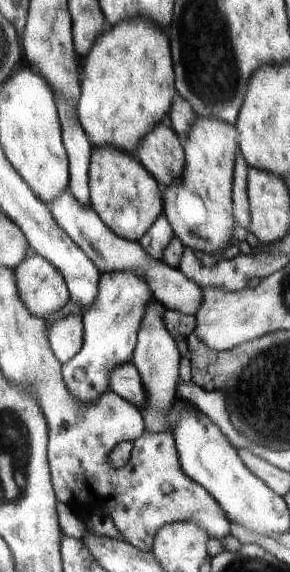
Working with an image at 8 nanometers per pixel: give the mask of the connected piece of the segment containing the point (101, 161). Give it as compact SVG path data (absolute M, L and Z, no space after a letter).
M93 145L89 184L91 205L95 213L103 220L103 223L107 224L107 227L110 227L111 231L123 239L139 242L152 229L154 223L163 213L159 185L157 185L157 181L150 174L150 171L137 161L136 155L121 152L110 146L95 148Z

